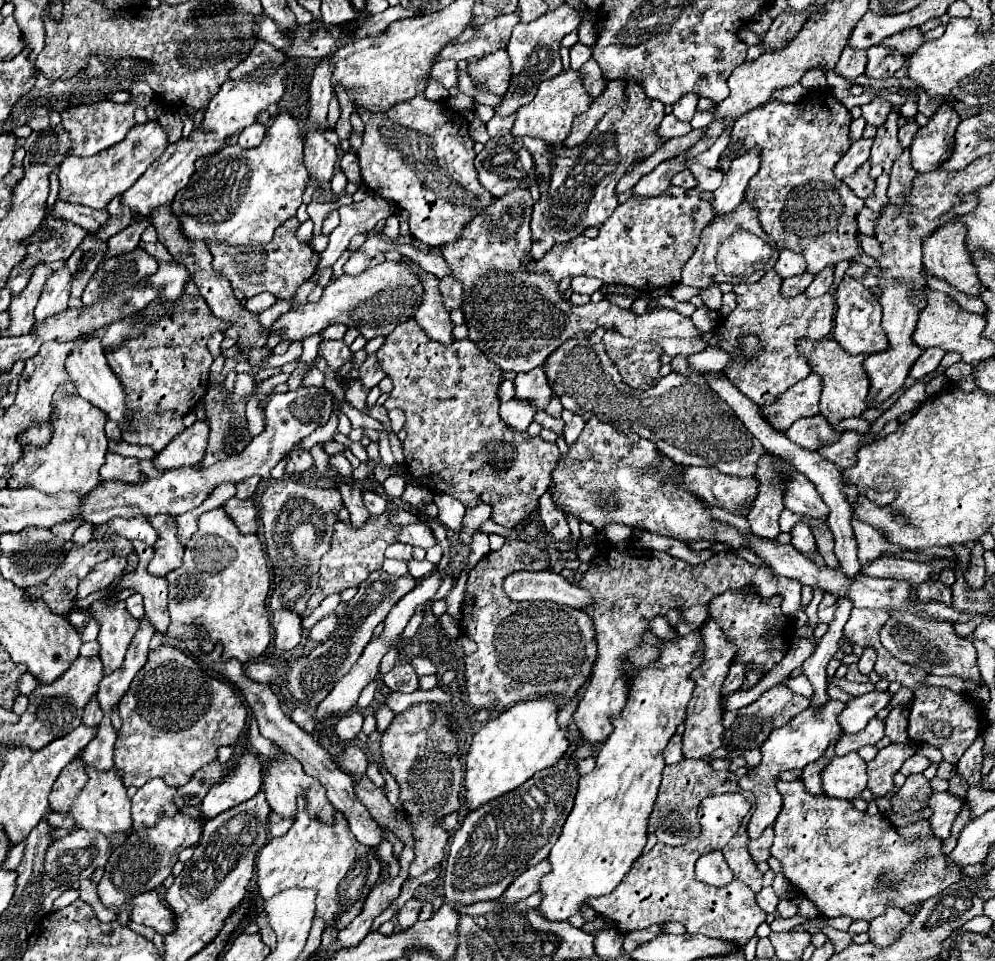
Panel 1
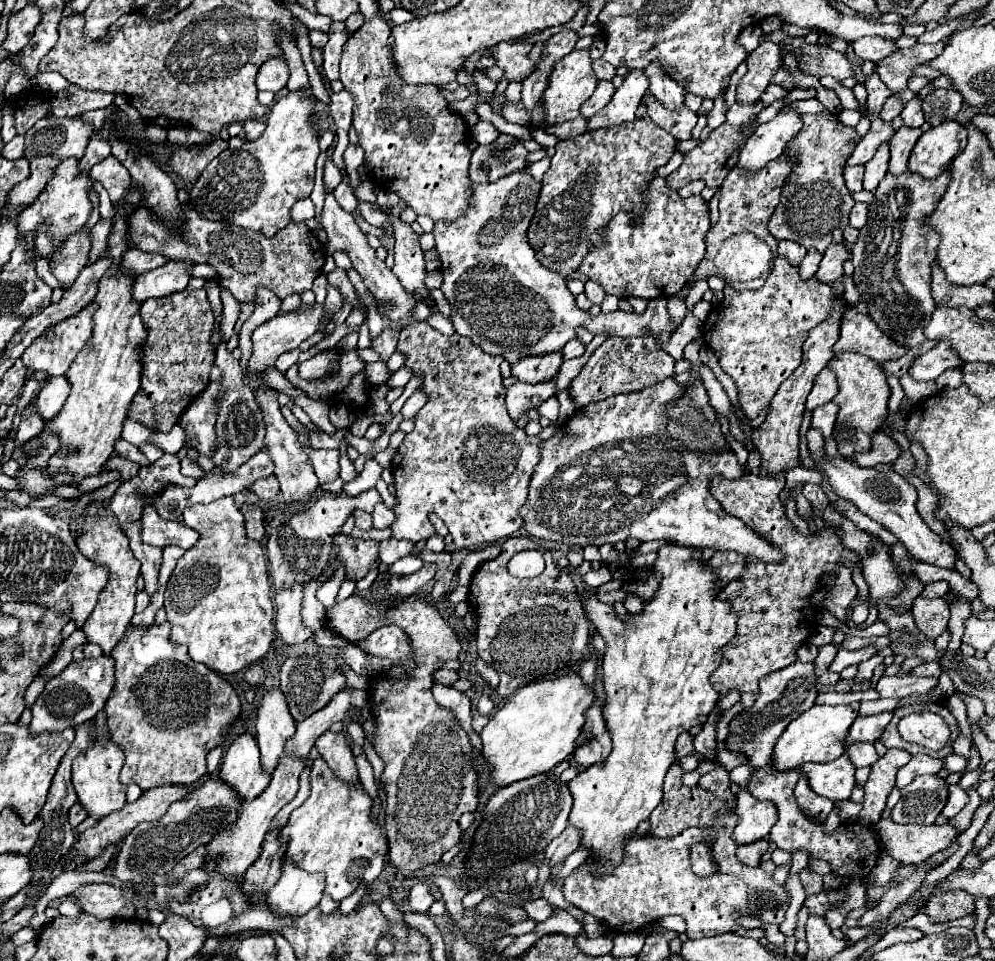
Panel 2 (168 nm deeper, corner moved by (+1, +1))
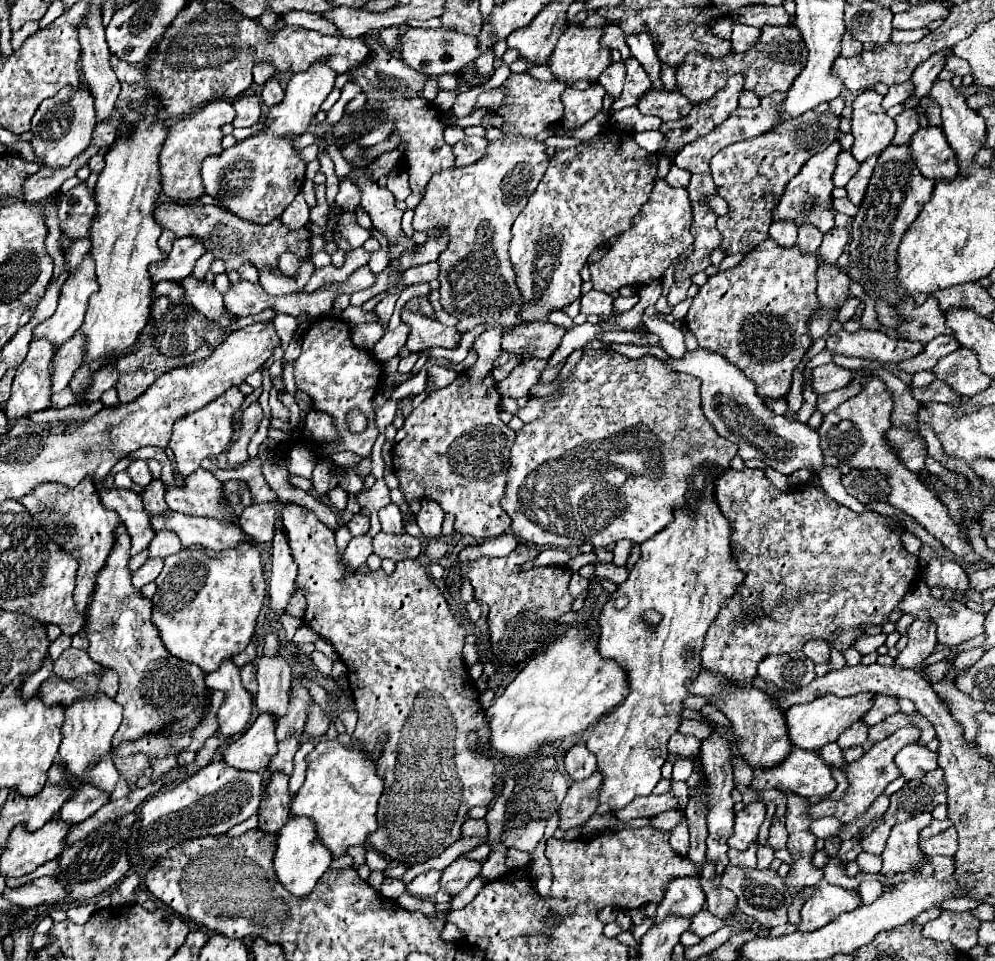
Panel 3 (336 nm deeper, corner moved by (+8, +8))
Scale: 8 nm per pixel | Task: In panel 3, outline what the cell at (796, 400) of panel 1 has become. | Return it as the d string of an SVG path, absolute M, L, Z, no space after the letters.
M833 362L825 364L825 366L817 366L813 368L813 390L817 394L825 394L825 392L831 392L831 390L837 390L837 388L843 388L847 386L851 380L855 378L855 372L853 370L845 370Z

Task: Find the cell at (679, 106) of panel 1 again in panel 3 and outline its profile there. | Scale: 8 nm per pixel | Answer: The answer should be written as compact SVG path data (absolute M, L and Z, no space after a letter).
M647 30L637 32L637 34L629 34L627 36L627 44L631 54L641 62L641 66L645 68L645 72L649 72L651 80L657 80L661 74L661 62L657 58L657 52L653 48L653 40L651 34Z

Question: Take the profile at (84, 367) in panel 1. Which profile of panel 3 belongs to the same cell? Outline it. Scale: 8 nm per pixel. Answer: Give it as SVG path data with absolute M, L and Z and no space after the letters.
M87 254L83 262L77 266L77 270L65 280L55 314L41 322L33 330L33 334L43 336L57 346L65 344L81 328L89 296L97 290L99 284L95 280L95 262Z

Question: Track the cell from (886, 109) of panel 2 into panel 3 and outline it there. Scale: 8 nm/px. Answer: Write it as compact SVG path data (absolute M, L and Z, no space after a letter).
M907 80L907 82L903 82L903 84L889 86L887 96L883 98L883 108L885 108L885 110L889 110L891 106L901 104L903 100L907 100L907 98L913 94L913 90L915 90L915 86L913 86L913 82L911 82L911 80Z

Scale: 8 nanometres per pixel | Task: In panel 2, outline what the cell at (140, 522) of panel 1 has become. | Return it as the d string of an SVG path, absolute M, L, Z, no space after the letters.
M150 507L142 509L142 541L148 545L156 547L166 547L166 545L178 545L182 549L190 549L198 541L198 533L192 531L190 527L178 523L178 521L166 521L158 519Z

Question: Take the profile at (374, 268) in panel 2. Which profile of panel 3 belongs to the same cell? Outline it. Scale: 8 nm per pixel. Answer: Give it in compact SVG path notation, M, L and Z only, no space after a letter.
M403 310L401 320L407 322L411 326L411 334L407 340L407 348L411 352L421 352L423 348L457 348L459 340L461 340L461 332L457 332L455 328L447 328L437 320L425 318L421 314L413 314L409 310Z

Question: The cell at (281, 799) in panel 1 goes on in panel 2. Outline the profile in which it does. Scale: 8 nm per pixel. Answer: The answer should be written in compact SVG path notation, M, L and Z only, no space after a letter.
M278 687L270 689L256 717L256 741L262 753L262 767L266 773L274 773L280 757L286 751L286 741L294 735L296 725Z

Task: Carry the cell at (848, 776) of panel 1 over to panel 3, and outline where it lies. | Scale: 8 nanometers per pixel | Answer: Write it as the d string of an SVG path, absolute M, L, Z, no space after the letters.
M793 748L791 754L777 766L773 768L753 768L753 780L749 784L751 790L781 790L785 794L793 792L801 798L811 798L811 796L825 796L831 794L837 788L837 782L831 776L829 766L823 762L823 758L817 752Z

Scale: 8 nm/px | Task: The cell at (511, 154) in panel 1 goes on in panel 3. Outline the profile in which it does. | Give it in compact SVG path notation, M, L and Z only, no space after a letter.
M467 136L467 138L463 138L461 142L457 142L453 146L455 168L473 164L475 160L483 158L485 150L487 150L487 140L485 138L481 138L481 136Z

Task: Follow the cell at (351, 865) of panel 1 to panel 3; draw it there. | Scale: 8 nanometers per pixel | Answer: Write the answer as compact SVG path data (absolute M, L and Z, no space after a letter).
M381 736L373 752L365 752L361 746L343 746L337 740L321 740L307 756L307 780L293 798L291 814L309 816L317 824L319 840L333 852L333 856L345 854L349 846L363 846L365 838L375 832L377 826L377 802L383 792L383 780L377 774L377 760L387 742Z

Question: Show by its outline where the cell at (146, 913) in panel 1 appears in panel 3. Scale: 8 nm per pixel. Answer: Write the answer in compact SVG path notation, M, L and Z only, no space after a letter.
M37 878L19 888L5 888L3 898L11 904L19 904L23 908L35 908L45 902L65 900L67 890L55 878Z

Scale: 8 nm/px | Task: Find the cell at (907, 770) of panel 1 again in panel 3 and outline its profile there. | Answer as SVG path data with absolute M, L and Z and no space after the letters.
M911 744L899 750L899 754L895 756L895 764L901 770L903 778L923 778L927 772L937 768L937 752L931 752L929 748L919 744Z

